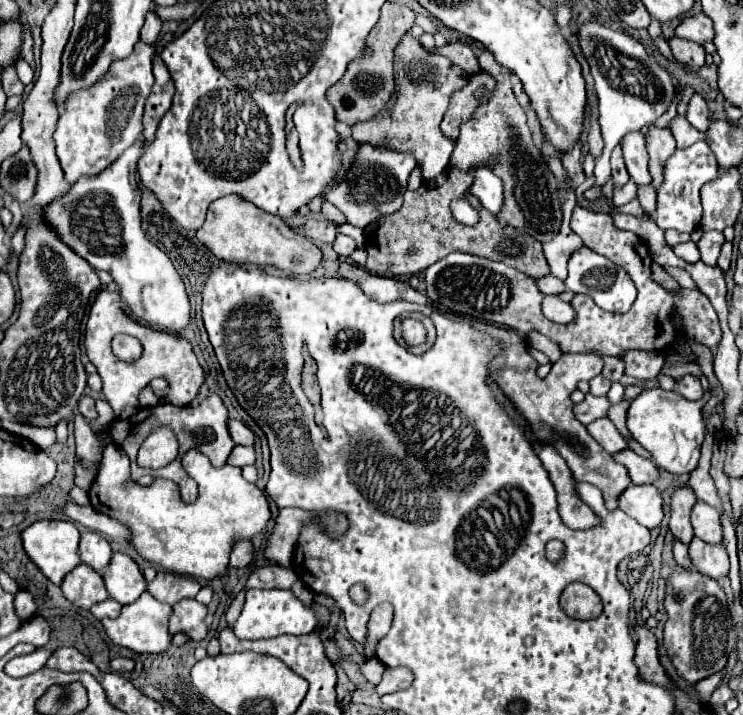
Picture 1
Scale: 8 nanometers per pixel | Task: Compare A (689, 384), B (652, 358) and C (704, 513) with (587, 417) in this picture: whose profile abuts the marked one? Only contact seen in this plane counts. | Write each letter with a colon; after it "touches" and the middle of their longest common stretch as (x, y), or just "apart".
A: apart
B: apart
C: apart

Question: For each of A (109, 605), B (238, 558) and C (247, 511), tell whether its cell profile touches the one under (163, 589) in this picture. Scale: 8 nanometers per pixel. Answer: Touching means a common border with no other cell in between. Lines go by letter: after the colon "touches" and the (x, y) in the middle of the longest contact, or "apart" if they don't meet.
A: apart
B: apart
C: touches (181, 574)

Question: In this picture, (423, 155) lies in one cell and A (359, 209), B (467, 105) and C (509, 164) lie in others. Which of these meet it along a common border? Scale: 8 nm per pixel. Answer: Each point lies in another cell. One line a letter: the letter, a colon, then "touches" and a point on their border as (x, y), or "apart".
A: touches (392, 151)
B: touches (448, 110)
C: touches (451, 61)

